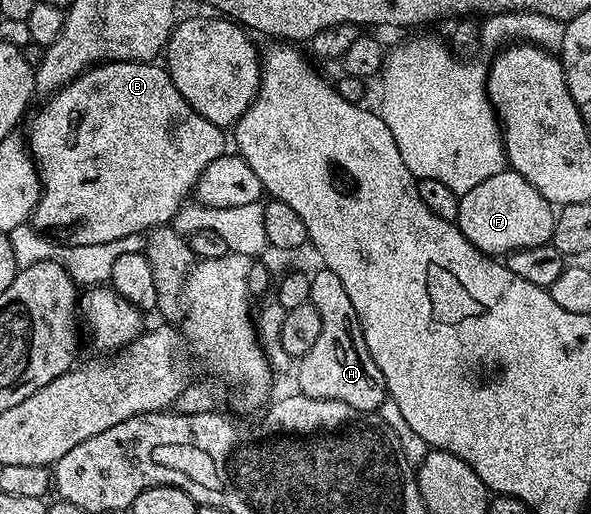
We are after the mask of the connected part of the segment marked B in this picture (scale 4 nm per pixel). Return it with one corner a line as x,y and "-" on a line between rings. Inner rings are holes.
156,61
102,62
99,66
90,66
50,98
53,99
50,100
49,106
43,107
38,112
37,119
33,122
33,131
27,134
27,145
41,176
41,198
33,210
31,222
38,231
56,236
67,246
106,244
107,241
119,240
120,237
130,236
131,233
145,234
157,226
172,223
173,217
181,210
183,203
194,193
197,181
203,176
207,164
211,164
211,160
215,160
227,150
226,131
220,126
211,124
207,116
199,116
199,112
195,112
195,108
191,108
191,104
187,104
187,100
179,96
179,88
175,88
169,71

